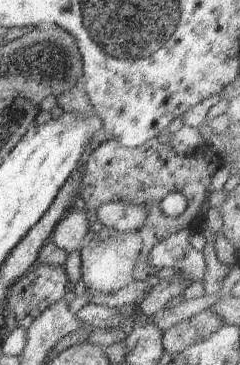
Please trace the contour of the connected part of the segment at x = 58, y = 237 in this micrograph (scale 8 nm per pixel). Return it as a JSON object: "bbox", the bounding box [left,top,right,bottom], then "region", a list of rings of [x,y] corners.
{"bbox":[50,207,91,254],"region":[[[72,207],[60,220],[54,231],[51,233],[50,240],[60,249],[64,249],[68,254],[76,249],[80,249],[84,235],[88,233],[91,222],[84,210]]]}

